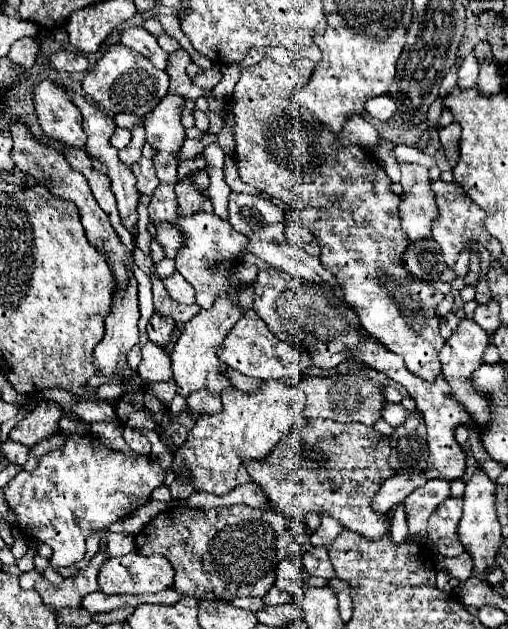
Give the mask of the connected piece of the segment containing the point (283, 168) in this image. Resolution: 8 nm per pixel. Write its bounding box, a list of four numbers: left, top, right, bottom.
[229,45,445,381]

